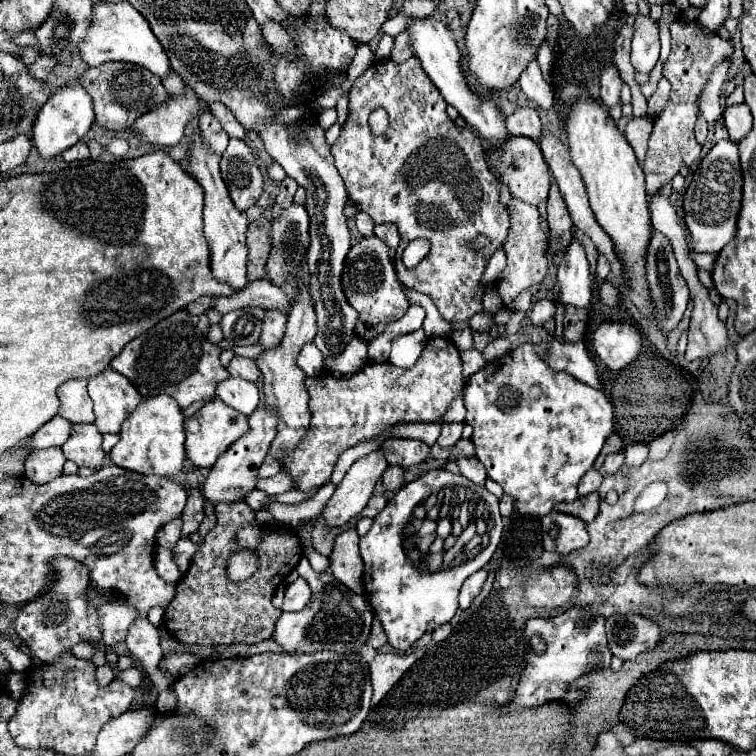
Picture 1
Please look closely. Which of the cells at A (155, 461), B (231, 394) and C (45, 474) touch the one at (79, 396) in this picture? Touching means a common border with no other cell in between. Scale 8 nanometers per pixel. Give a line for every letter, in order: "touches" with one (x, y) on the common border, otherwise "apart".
A: apart
B: apart
C: apart

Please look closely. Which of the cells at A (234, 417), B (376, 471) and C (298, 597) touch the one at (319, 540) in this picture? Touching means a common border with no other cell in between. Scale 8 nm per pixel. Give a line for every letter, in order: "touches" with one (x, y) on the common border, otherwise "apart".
A: apart
B: touches (328, 526)
C: apart

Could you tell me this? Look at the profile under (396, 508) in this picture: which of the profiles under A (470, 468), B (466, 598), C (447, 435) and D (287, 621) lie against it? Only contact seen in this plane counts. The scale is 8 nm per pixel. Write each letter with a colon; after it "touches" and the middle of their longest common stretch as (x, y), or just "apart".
A: touches (471, 479)
B: touches (463, 582)
C: apart
D: touches (369, 605)

